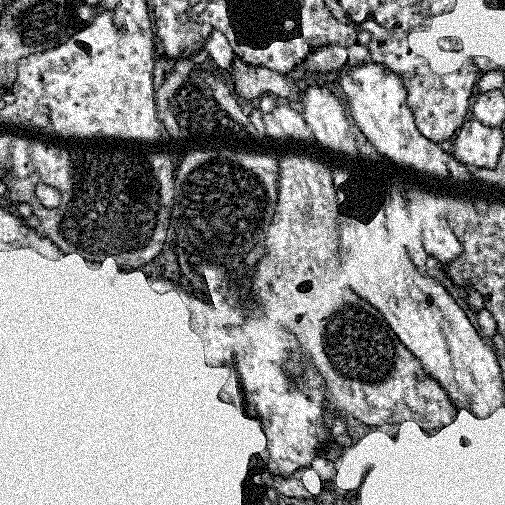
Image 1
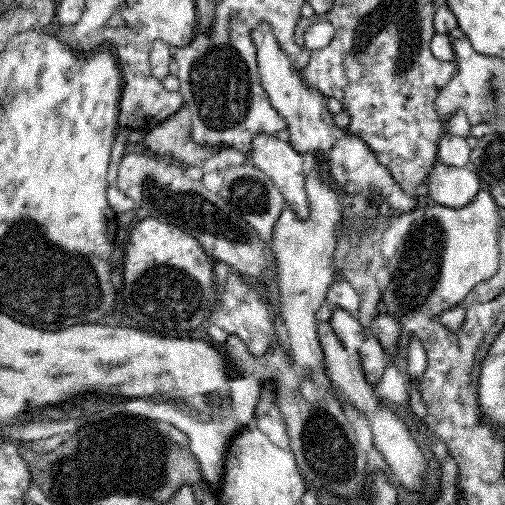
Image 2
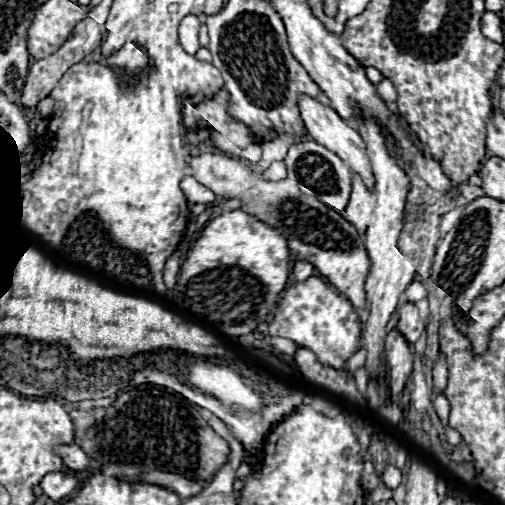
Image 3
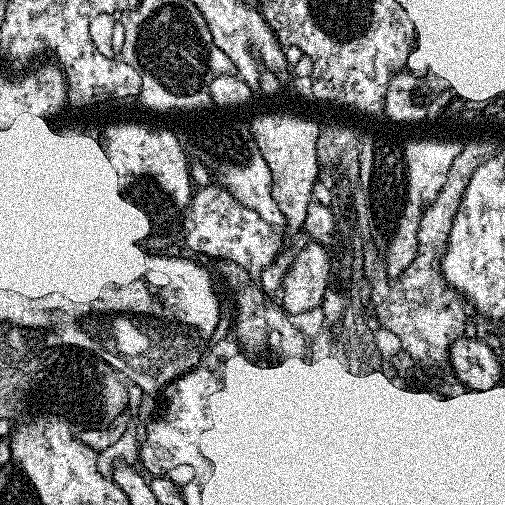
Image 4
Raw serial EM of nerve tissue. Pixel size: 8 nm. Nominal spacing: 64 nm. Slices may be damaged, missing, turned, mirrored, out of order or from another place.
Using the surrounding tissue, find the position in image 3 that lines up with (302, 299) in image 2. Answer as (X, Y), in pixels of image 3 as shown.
(381, 301)

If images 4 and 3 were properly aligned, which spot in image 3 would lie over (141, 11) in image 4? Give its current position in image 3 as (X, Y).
(225, 14)

